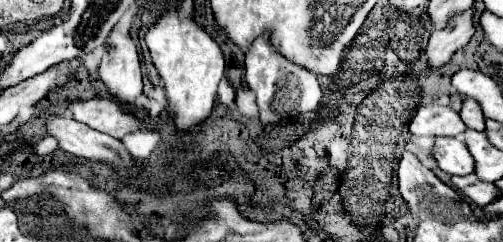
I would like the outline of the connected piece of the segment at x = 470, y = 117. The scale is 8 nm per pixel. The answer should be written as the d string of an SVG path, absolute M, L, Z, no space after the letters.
M467 100L467 102L463 102L461 118L463 118L463 122L465 122L467 128L479 130L479 132L485 130L485 116L483 116L481 106L479 106L475 100Z

